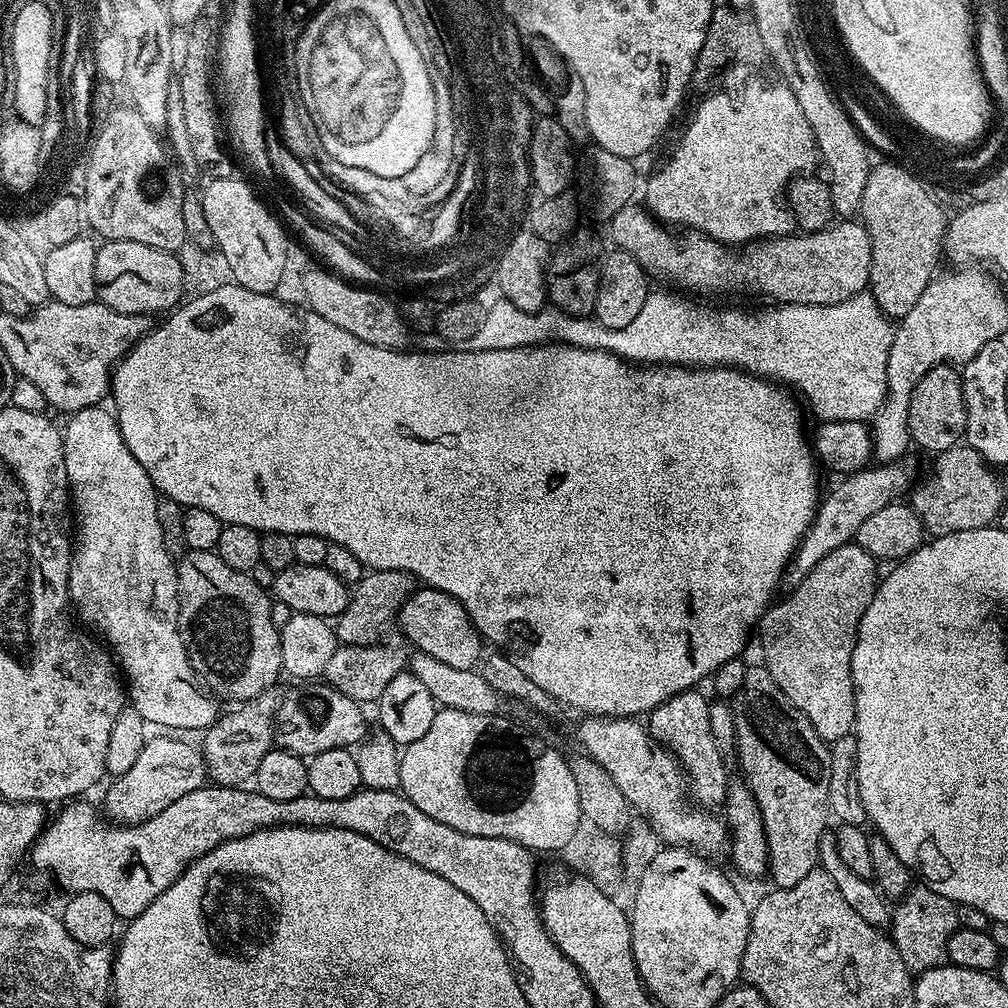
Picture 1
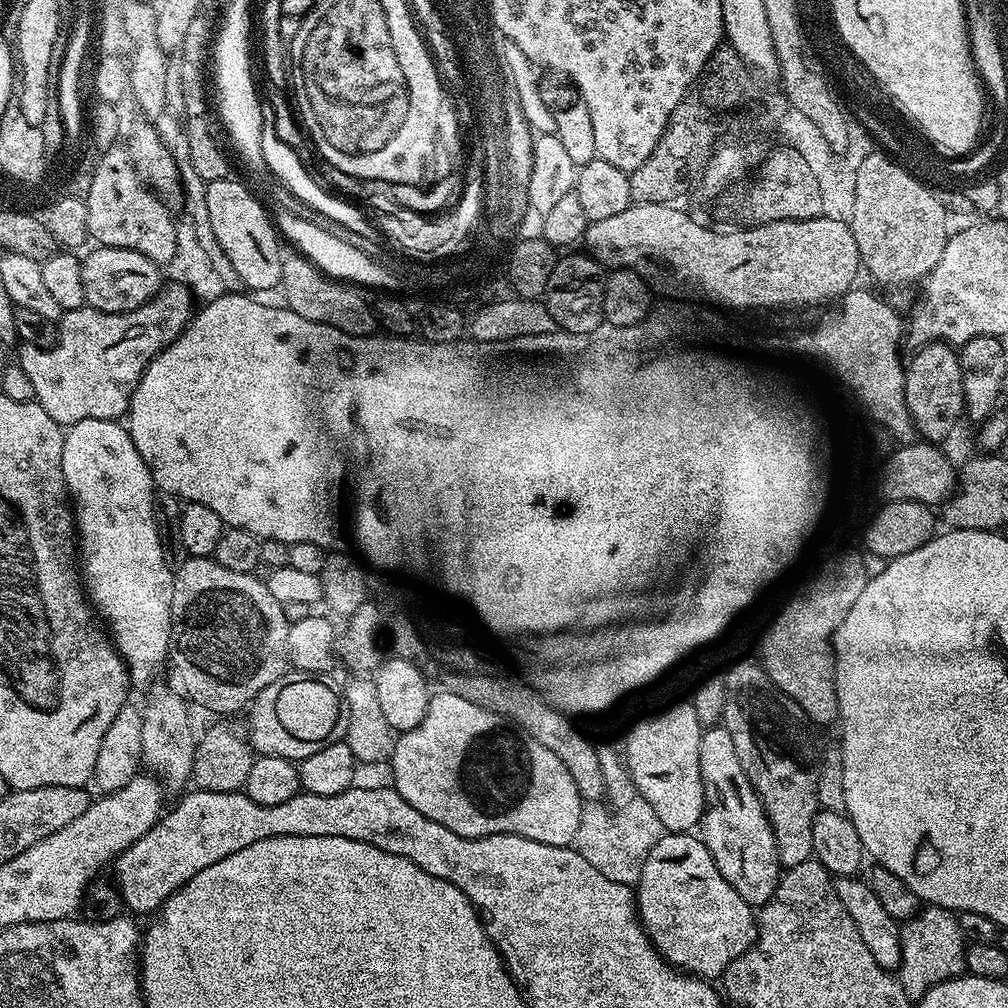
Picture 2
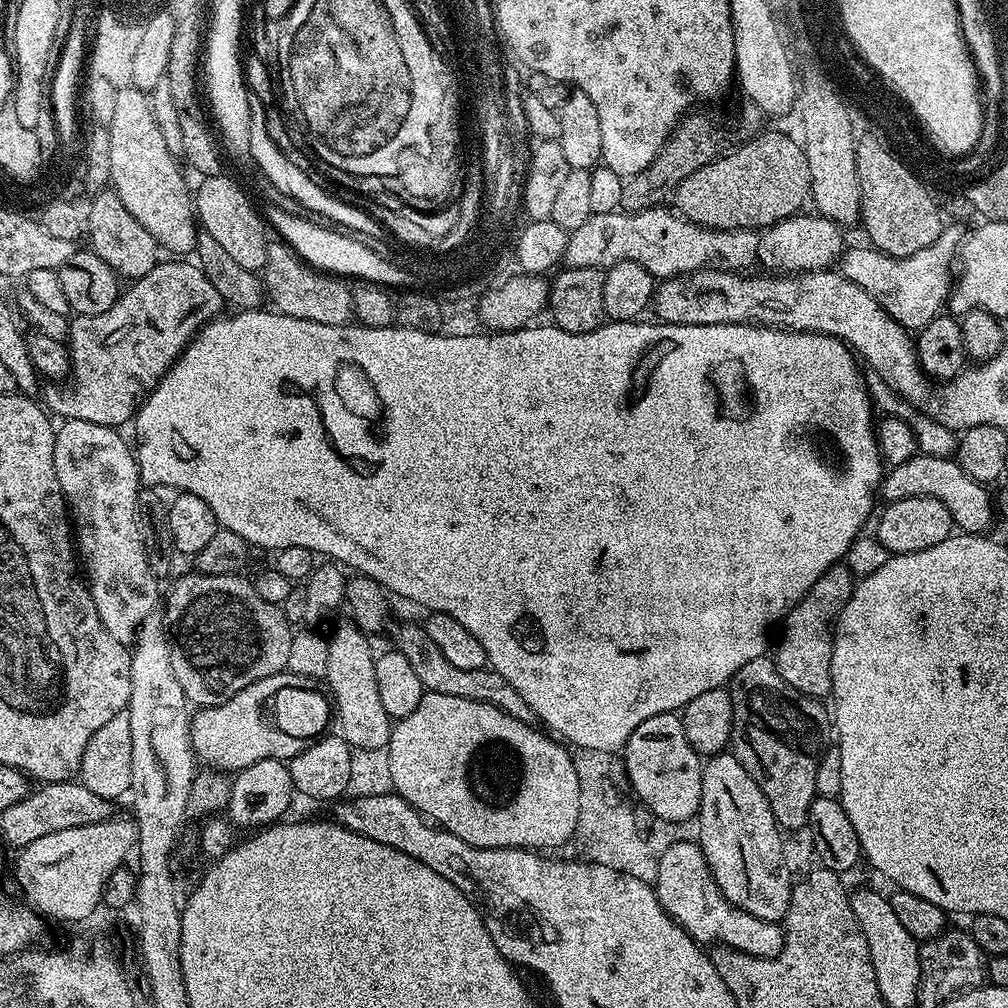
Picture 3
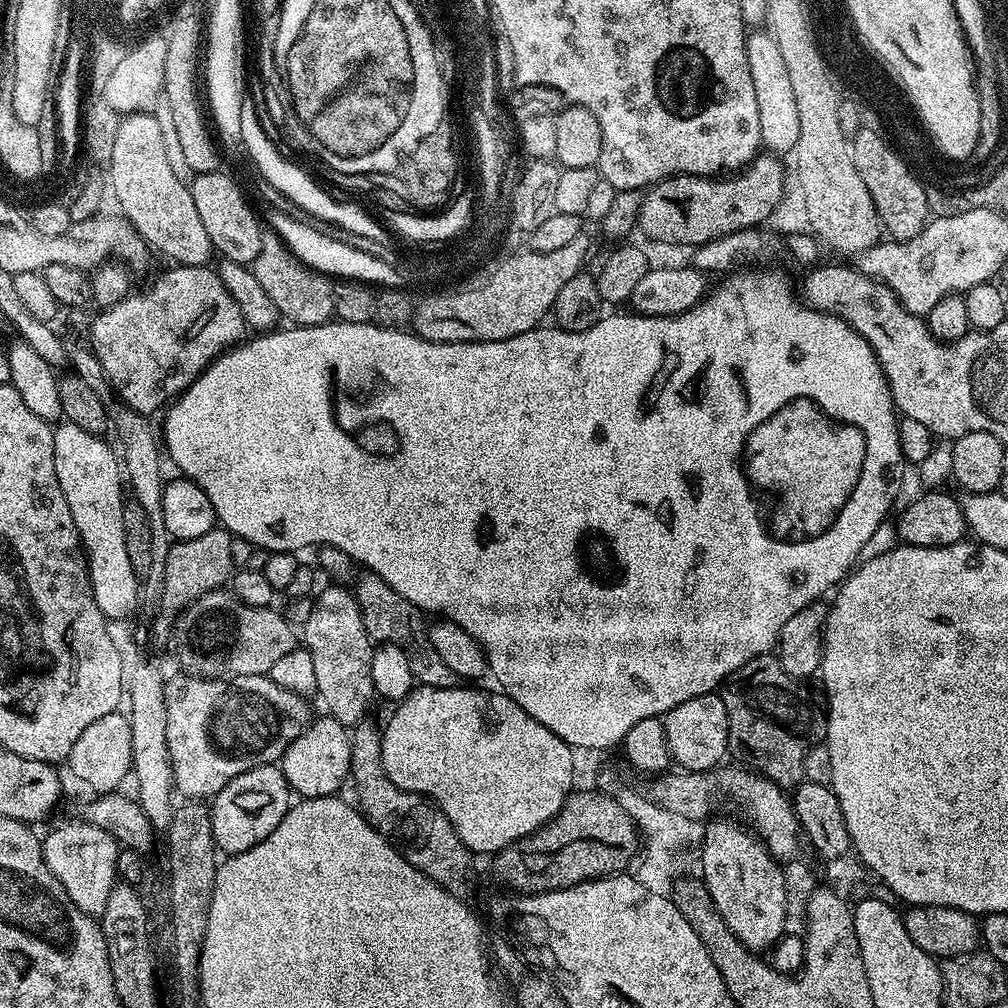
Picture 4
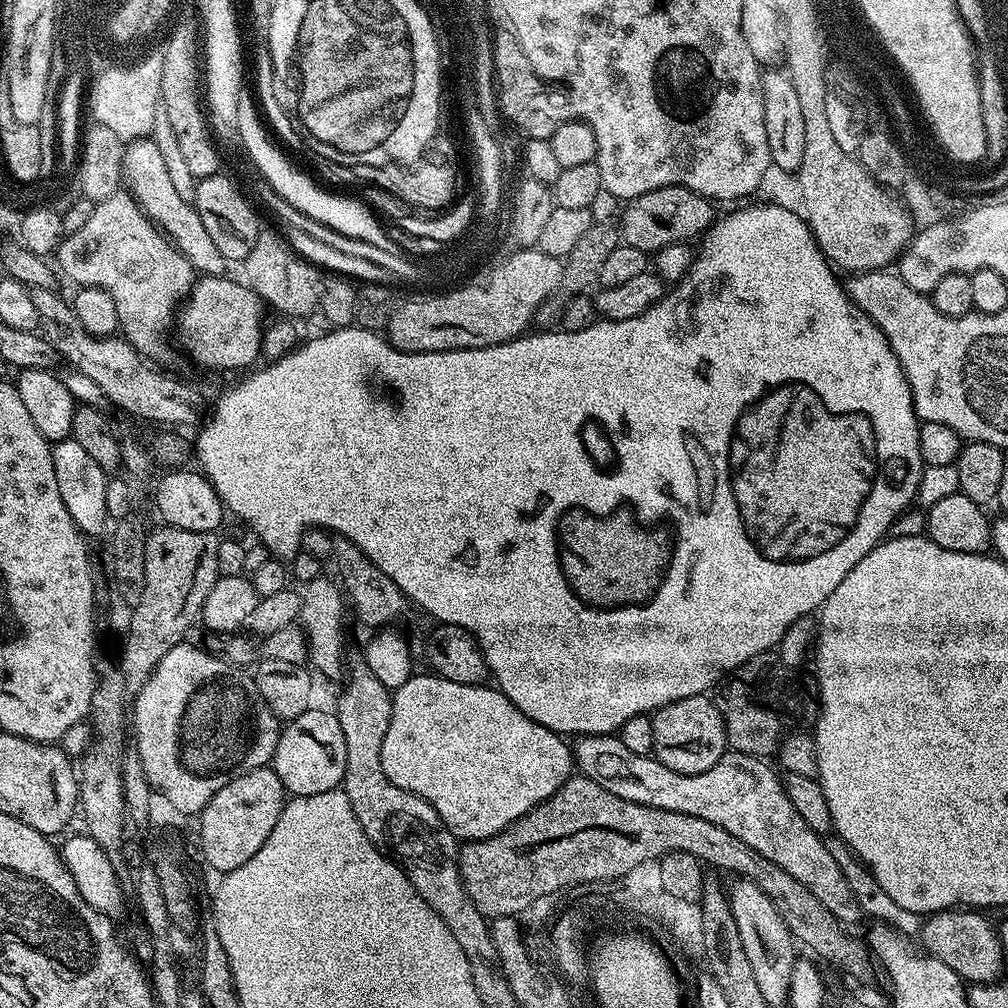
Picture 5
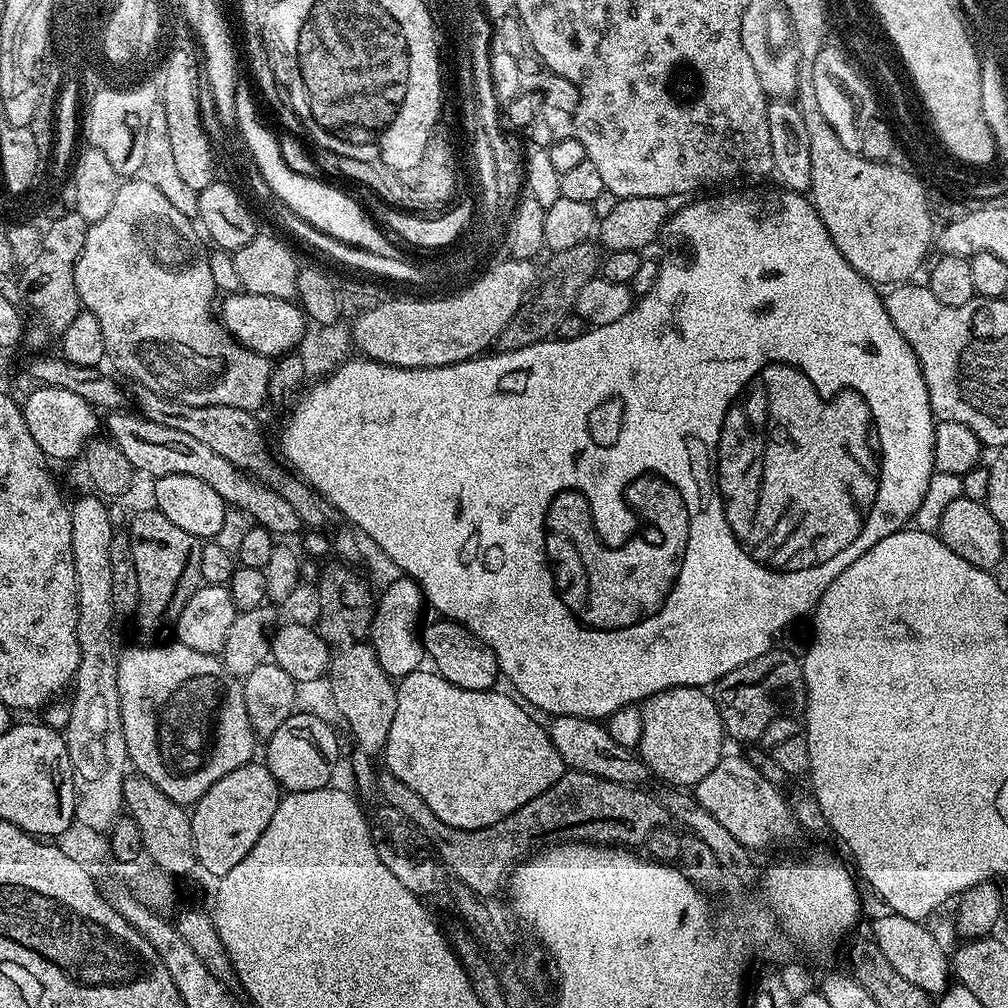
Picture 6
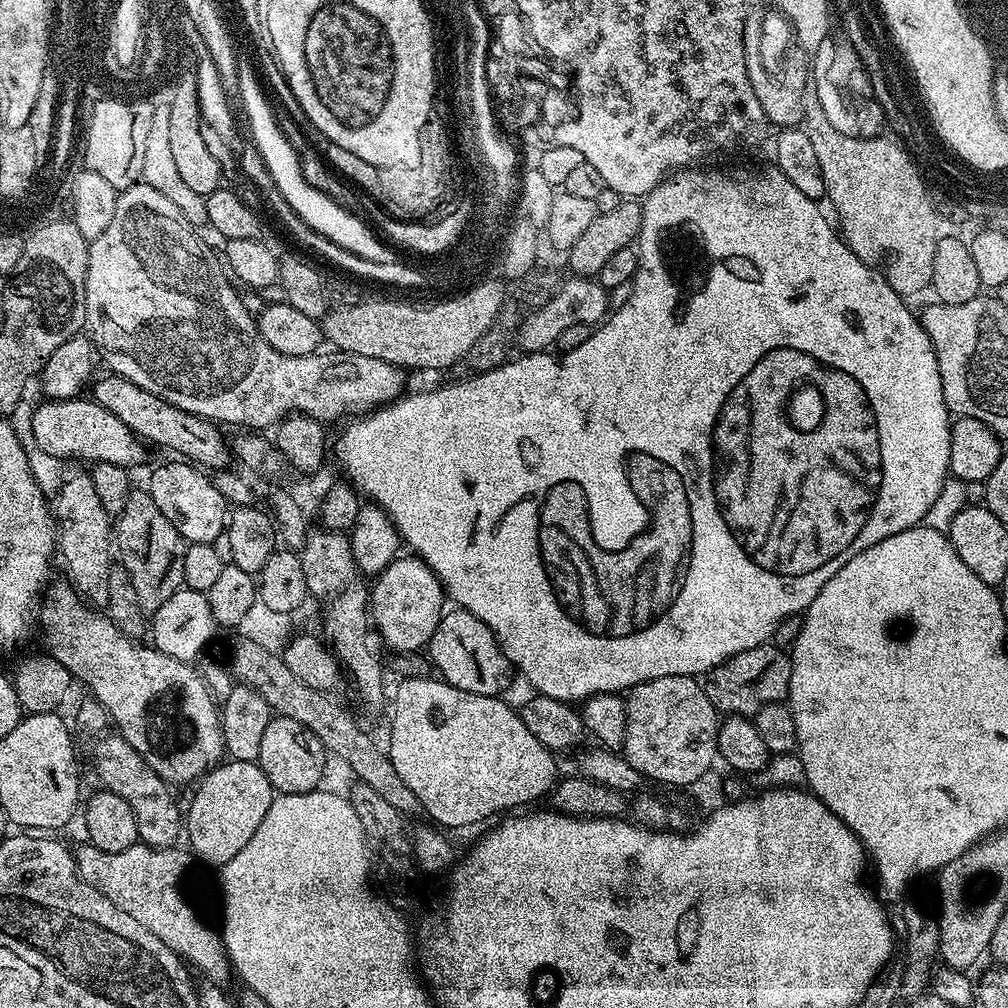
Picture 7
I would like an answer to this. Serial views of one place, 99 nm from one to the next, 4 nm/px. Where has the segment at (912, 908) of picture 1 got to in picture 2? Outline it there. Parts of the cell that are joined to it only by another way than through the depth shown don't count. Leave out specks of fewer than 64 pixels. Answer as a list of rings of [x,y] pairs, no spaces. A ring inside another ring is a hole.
[[[935,906],[921,907],[913,918],[903,921],[900,933],[900,985],[913,1002],[920,1001],[933,984],[965,975],[966,937],[960,929],[960,918],[955,911]]]

